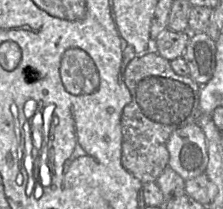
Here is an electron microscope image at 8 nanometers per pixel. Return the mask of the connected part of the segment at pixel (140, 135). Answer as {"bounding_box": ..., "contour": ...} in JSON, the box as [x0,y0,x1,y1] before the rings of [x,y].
{"bounding_box":[121,50,201,183],"contour":[[[155,50],[133,58],[124,71],[124,82],[131,94],[131,102],[121,116],[121,162],[123,167],[144,183],[155,182],[168,167],[167,142],[171,134],[200,116],[201,85],[189,76],[176,74],[170,61]]]}

